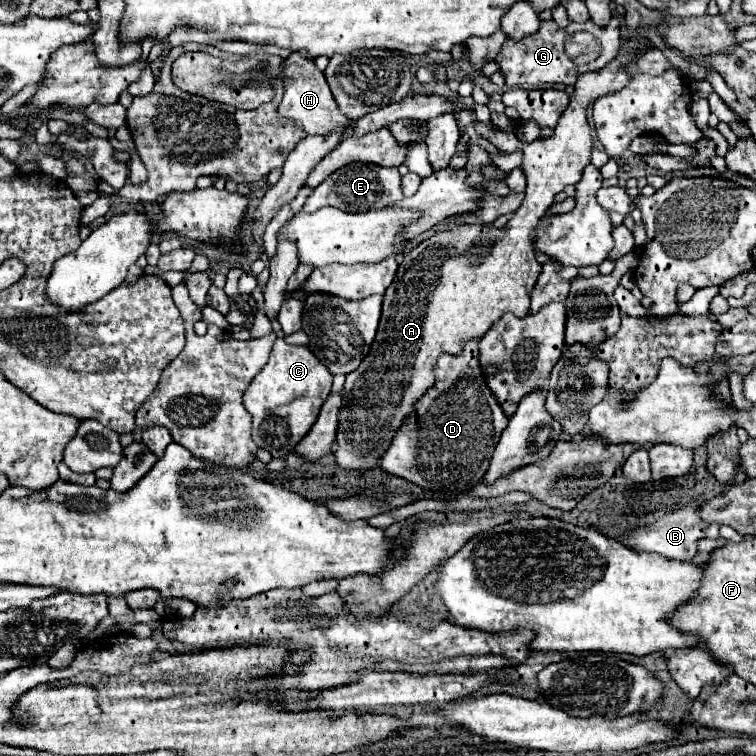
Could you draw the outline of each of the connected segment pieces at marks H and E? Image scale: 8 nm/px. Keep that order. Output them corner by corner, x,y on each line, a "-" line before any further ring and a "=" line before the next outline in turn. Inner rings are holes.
300,58
300,78
284,76
284,98
278,106
278,116
298,124
306,134
326,134
332,132
338,124
346,124
346,118
338,112
332,92
324,80
324,74
314,66
314,62
=
354,162
344,168
338,168
332,176
328,176
322,184
318,184
312,194
308,196
304,210
314,212
324,206
332,206
344,212
368,212
368,210
380,210
396,200
402,198
400,190
400,172
398,168
384,168
378,164
366,164
366,162

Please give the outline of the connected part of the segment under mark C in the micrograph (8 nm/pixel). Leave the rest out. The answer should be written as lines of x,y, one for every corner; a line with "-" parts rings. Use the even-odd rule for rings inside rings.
282,338
274,342
268,364
254,376
244,394
244,406
252,414
252,438
274,458
286,456
306,436
318,418
320,406
332,388
330,370
306,348
286,344

